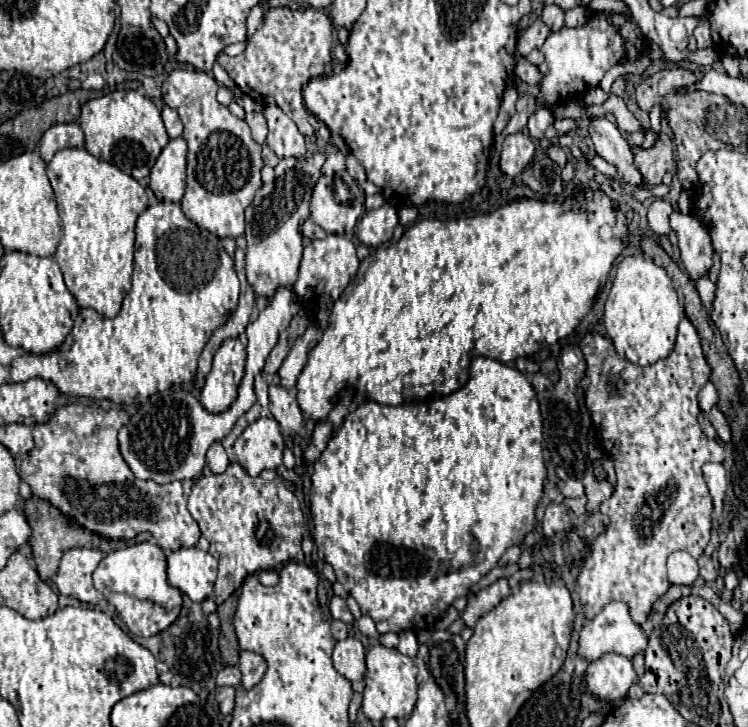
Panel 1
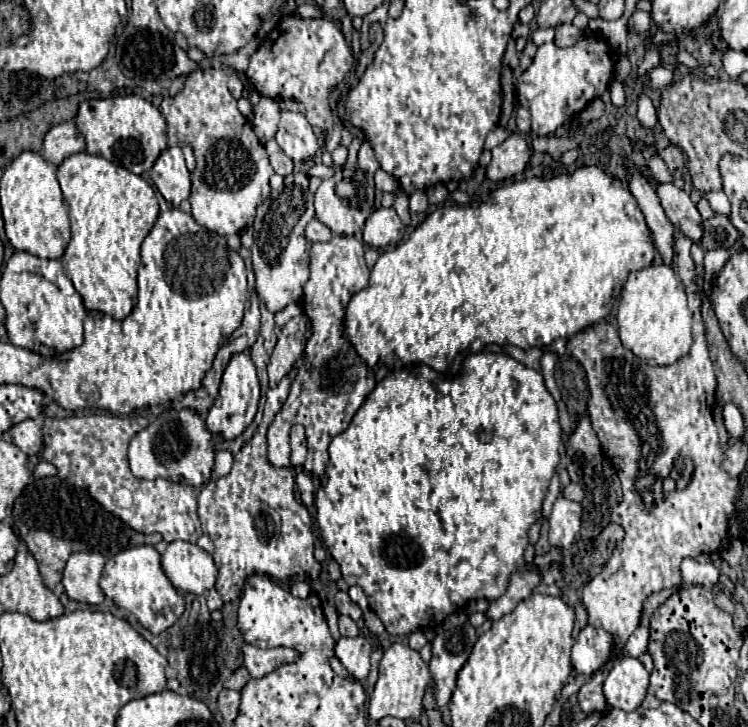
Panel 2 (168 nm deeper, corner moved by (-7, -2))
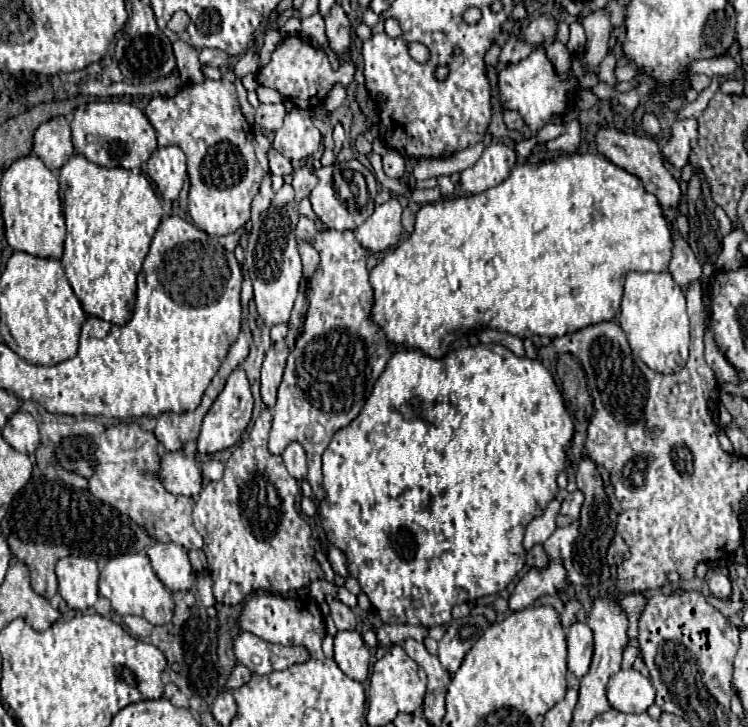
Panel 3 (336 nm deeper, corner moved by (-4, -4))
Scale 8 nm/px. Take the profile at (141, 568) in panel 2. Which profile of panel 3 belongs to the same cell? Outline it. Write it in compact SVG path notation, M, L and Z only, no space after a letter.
M128 553L110 559L100 573L100 595L110 599L112 609L118 615L138 615L154 627L166 625L174 613L172 593L162 585L162 581L152 571L148 555L142 553Z

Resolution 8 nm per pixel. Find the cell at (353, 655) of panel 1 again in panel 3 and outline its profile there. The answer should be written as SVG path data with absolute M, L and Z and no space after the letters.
M340 631L334 637L334 661L352 679L364 681L368 677L370 653L356 631Z

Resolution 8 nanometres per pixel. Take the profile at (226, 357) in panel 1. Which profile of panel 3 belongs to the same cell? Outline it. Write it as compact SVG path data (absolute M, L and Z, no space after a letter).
M238 367L238 369L234 369L230 373L230 377L228 377L228 381L226 381L226 385L222 389L222 393L216 397L214 405L210 407L210 411L204 417L202 431L198 435L198 451L200 453L216 453L216 451L232 447L242 437L244 429L250 423L252 405L254 405L254 399L252 399L248 377L246 377L244 369Z

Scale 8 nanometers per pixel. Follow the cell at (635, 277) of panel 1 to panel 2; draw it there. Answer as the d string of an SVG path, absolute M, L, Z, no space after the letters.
M651 265L641 271L631 271L627 277L627 283L621 291L621 303L617 309L617 327L621 341L627 349L631 349L637 357L651 366L666 366L675 363L687 351L691 349L692 338L692 313L687 307L687 295L681 279L675 275L675 271L667 265Z

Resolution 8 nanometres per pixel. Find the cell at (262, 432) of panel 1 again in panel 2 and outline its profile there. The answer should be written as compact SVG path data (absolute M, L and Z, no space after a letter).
M335 235L327 243L313 243L309 257L311 257L311 277L303 289L303 309L311 319L313 333L305 345L303 363L299 365L293 377L293 385L285 401L285 405L287 407L291 405L291 409L287 409L285 413L283 407L267 433L269 439L267 457L275 467L287 467L291 453L289 429L293 425L303 425L309 443L305 471L311 477L321 477L325 473L325 463L329 461L327 447L331 439L349 427L353 415L357 413L365 397L373 391L377 377L375 371L367 367L363 359L359 359L355 347L345 337L343 329L343 317L349 299L353 297L353 293L367 287L369 281L369 269L363 259L363 243L357 241L355 237Z

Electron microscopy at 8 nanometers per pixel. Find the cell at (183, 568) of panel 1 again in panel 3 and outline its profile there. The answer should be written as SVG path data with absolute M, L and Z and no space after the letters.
M154 543L148 549L152 569L170 591L190 591L196 583L188 551L176 543Z

